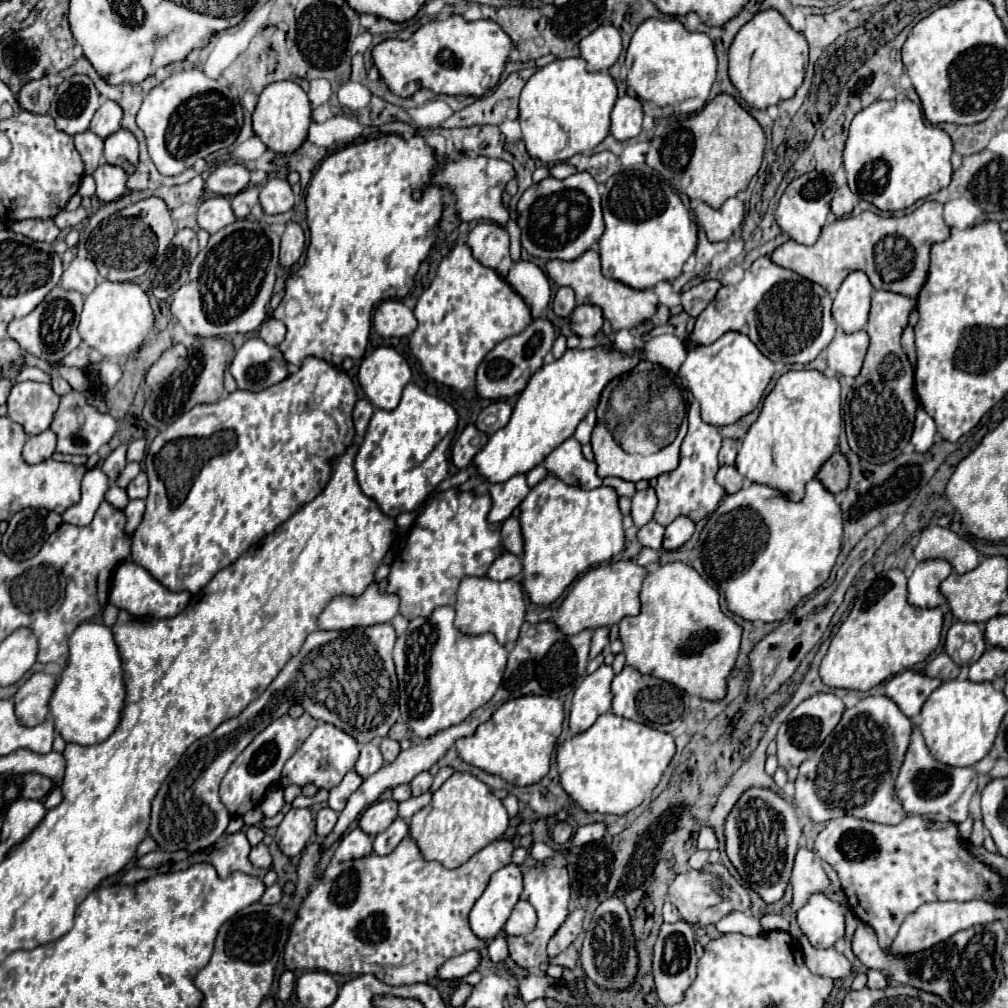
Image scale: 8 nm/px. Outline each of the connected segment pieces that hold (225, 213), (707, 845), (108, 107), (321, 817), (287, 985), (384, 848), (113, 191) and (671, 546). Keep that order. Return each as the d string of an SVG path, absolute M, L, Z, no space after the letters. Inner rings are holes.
M227 196L207 198L199 206L197 222L199 222L199 228L207 230L209 234L215 234L221 228L233 224L235 222L235 214L233 214L233 208L231 208L231 200Z
M703 826L697 838L697 848L699 850L715 850L717 848L717 838L715 832L709 826Z
M107 100L107 102L95 112L89 130L91 130L93 134L97 134L99 138L107 138L109 134L113 134L113 132L117 132L117 130L121 128L121 126L119 126L121 116L123 116L121 106L115 104L115 102L111 102L111 100Z
M321 808L319 810L319 814L317 814L317 838L319 840L323 840L331 830L333 830L333 826L335 826L335 822L337 822L337 812L333 812L331 808Z
M287 968L287 970L281 974L281 978L279 978L279 998L281 998L283 1002L289 1000L291 992L293 992L293 982L295 982L295 976L293 976L293 972Z
M397 818L385 832L381 832L381 834L377 834L377 836L373 838L373 850L375 850L379 856L385 856L385 854L393 852L395 846L407 836L407 832L409 832L407 822L401 820L401 818Z
M101 164L93 172L93 178L97 182L97 198L101 202L113 202L127 192L127 186L125 186L127 174L123 168L117 168L111 164Z
M687 516L675 518L667 528L665 528L665 538L663 538L663 548L665 550L677 550L683 546L695 532L695 522Z

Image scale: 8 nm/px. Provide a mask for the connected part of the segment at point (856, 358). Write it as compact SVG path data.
M839 328L833 342L827 348L827 366L837 374L855 378L861 370L867 346L869 346L869 336L865 330L847 334L841 332Z

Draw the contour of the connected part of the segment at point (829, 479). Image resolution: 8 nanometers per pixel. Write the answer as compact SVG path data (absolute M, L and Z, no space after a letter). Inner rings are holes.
M835 452L817 472L817 480L821 480L823 486L833 494L845 490L847 482L849 482L849 462L847 462L847 458L841 452Z

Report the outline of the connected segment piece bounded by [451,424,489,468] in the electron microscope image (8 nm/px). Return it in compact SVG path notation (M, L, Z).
M469 424L457 438L455 446L453 446L453 464L457 468L465 468L473 462L473 456L487 444L489 436L481 430L477 430L475 424Z

